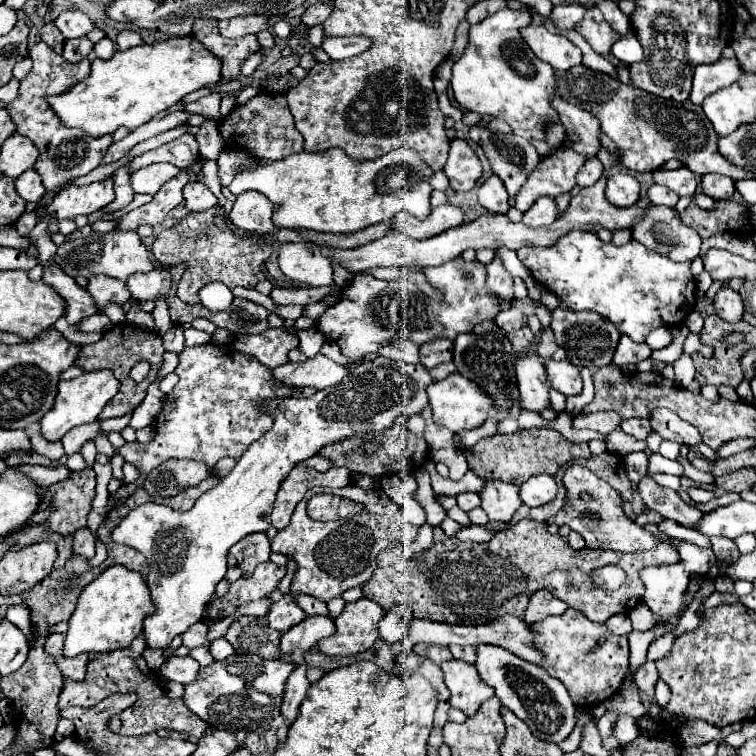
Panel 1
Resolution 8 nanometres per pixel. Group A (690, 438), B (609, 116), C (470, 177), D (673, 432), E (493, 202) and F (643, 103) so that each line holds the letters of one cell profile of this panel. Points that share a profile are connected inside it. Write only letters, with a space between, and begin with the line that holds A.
A D
B F
C
E

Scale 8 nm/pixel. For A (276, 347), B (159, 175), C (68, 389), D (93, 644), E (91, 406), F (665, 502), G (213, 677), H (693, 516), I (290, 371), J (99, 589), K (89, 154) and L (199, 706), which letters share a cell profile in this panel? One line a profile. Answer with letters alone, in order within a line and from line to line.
A
B
C E
D J
F H
G L
I
K

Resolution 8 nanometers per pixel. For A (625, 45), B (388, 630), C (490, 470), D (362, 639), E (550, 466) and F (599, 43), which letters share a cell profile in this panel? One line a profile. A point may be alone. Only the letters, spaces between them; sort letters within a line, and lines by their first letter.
A
B
C E
D
F

